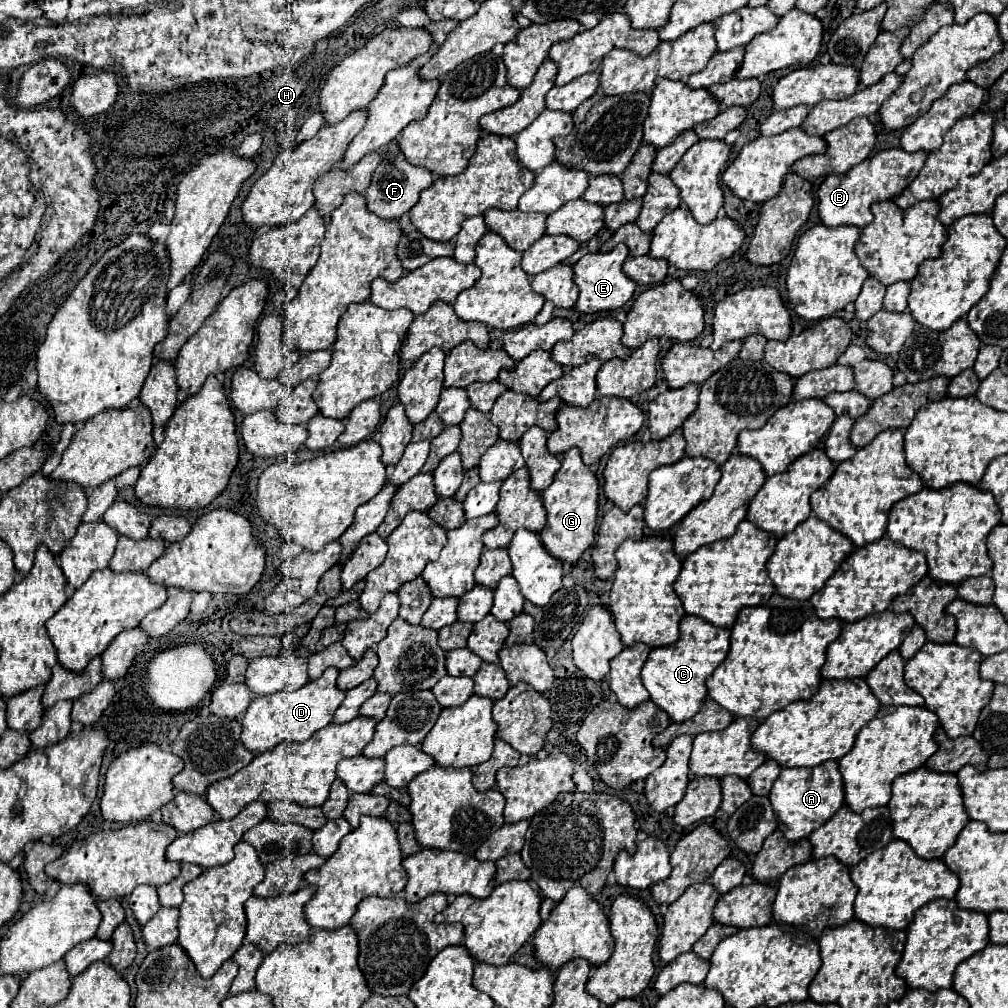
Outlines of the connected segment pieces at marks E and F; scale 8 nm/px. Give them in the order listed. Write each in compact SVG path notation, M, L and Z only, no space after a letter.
M620 243L610 253L588 253L578 263L572 265L574 283L580 289L580 297L578 297L578 301L574 305L576 311L592 315L592 313L600 313L600 311L618 309L618 307L622 307L622 305L626 305L630 301L630 297L634 295L636 283L622 273L622 263L624 263L626 257L628 257L628 249L626 249L626 245Z
M396 157L392 161L382 161L374 175L372 175L372 183L366 191L366 207L368 211L372 211L374 215L378 213L378 217L390 221L390 219L400 219L404 213L408 213L420 199L420 193L424 189L428 189L434 183L434 175L428 169L416 167L412 163L408 163L404 157Z

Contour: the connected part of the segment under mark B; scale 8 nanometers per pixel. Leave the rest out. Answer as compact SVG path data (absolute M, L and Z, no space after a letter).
M896 147L868 157L866 161L850 169L846 175L828 175L818 187L820 221L828 227L838 227L838 225L854 225L858 229L866 227L872 221L870 205L874 201L894 199L894 195L902 193L902 189L916 179L916 175L924 167L924 161L926 161L924 151L906 153L904 149Z

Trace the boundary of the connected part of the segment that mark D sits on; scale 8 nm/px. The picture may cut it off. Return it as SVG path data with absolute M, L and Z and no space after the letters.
M330 667L324 671L320 679L306 683L298 691L282 691L274 695L254 697L242 719L242 743L248 747L248 751L258 755L258 753L270 751L274 745L282 741L300 743L310 739L318 729L330 725L334 711L342 705L342 699L344 699L344 691L336 687L336 677L338 677L338 671Z

